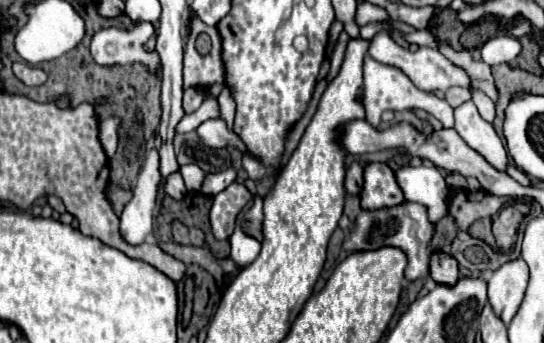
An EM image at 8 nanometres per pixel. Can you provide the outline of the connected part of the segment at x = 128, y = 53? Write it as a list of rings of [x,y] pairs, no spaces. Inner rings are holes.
[[[144,21],[136,23],[132,31],[126,29],[102,29],[92,37],[92,57],[100,65],[112,65],[112,63],[142,63],[150,73],[156,77],[162,77],[160,57],[154,51],[144,49],[146,39],[154,35],[154,25]]]

